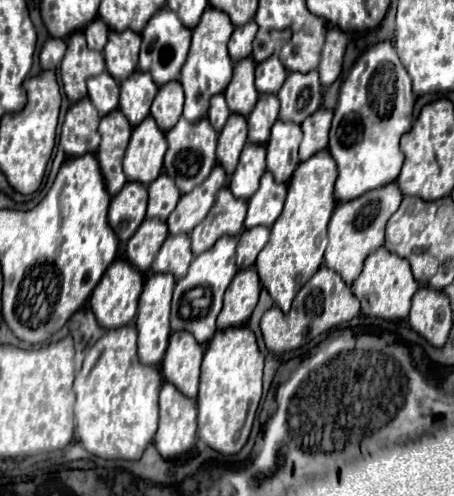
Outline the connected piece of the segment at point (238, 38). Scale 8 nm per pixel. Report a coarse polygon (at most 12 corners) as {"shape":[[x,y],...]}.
{"shape":[[256,21],[236,27],[228,51],[232,61],[250,57]]}

